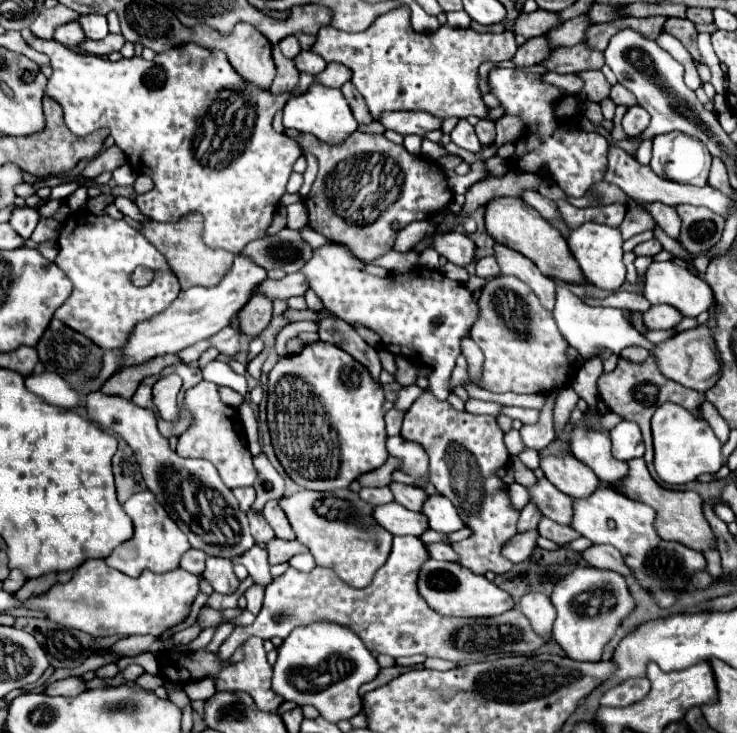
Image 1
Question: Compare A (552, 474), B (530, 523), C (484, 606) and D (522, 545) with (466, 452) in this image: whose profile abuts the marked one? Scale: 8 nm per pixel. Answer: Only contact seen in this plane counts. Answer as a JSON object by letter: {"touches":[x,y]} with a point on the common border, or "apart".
{"A":"apart","B":{"touches":[517,522]},"C":{"touches":[469,569]},"D":{"touches":[503,554]}}

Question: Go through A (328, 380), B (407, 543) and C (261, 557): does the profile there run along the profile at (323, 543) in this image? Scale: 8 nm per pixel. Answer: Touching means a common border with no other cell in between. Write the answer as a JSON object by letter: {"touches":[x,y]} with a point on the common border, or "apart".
{"A":{"touches":[324,491]},"B":{"touches":[373,574]},"C":"apart"}

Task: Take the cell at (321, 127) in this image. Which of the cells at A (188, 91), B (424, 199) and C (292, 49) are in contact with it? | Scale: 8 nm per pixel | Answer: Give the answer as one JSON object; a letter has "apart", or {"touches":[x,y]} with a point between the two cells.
{"A":{"touches":[308,88]},"B":{"touches":[327,143]},"C":"apart"}

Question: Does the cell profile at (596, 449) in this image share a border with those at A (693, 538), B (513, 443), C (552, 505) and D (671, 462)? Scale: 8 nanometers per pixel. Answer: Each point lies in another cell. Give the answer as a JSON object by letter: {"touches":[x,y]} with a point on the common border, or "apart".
{"A":{"touches":[622,477]},"B":"apart","C":"apart","D":"apart"}

